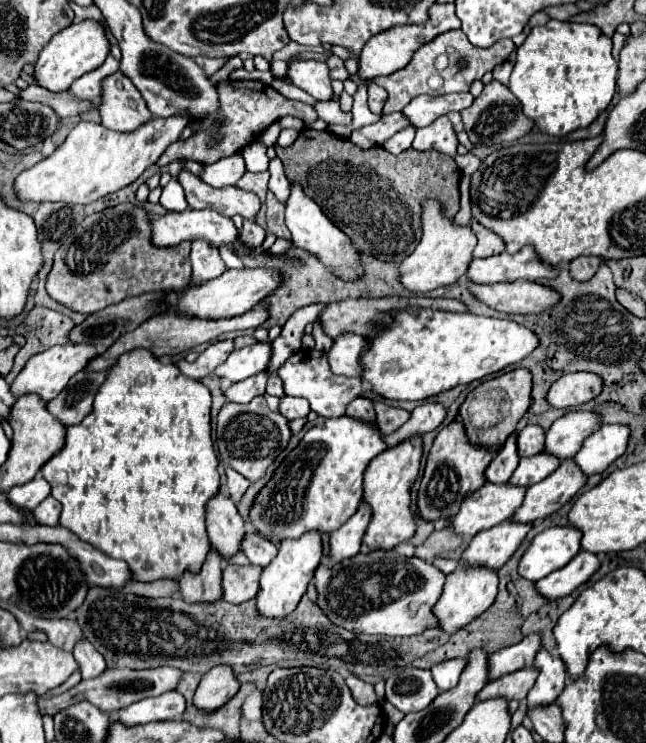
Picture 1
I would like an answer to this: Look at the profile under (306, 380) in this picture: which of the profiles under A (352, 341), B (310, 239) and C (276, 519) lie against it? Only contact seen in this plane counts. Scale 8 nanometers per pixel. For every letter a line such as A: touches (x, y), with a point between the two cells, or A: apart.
A: touches (337, 373)
B: apart
C: touches (336, 417)

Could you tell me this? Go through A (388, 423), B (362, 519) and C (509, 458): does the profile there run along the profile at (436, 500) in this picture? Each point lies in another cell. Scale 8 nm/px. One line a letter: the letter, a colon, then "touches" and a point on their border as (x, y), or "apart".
A: apart
B: apart
C: touches (488, 465)

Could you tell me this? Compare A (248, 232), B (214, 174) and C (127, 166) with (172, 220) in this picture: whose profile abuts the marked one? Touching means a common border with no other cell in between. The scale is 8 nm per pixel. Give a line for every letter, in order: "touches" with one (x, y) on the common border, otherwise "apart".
A: touches (245, 242)
B: apart
C: apart

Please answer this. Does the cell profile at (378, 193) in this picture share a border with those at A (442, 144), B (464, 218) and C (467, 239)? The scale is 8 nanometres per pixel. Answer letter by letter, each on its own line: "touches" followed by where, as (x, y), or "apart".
A: touches (433, 149)
B: touches (459, 197)
C: touches (422, 226)

